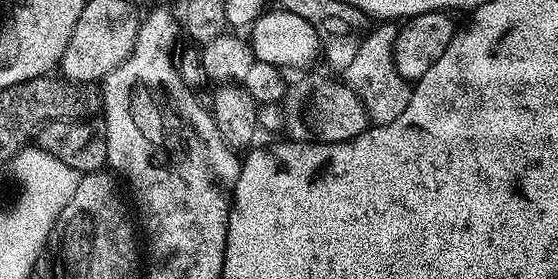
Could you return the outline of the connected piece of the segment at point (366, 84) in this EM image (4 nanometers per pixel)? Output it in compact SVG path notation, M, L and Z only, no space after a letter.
M386 19L369 30L360 43L360 51L344 71L344 84L356 94L366 107L374 125L387 125L392 119L400 119L412 92L411 82L400 75L394 62L394 48L398 39L399 26Z

